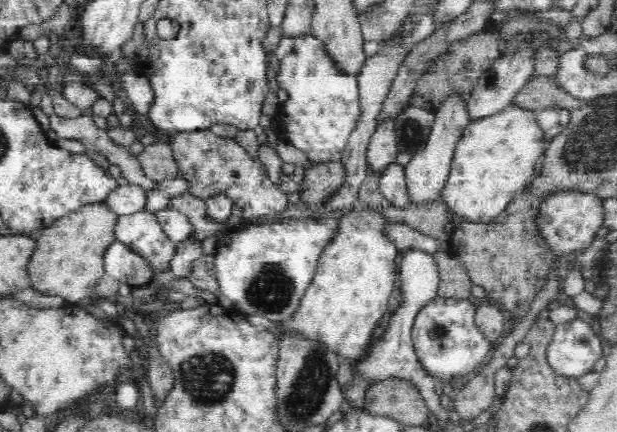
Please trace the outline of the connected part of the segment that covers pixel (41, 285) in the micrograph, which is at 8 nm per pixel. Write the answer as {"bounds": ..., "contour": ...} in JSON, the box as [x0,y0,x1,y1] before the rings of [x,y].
{"bounds":[26,202,119,302],"contour":[[[104,202],[83,205],[36,234],[36,249],[26,266],[30,286],[43,295],[59,295],[70,302],[95,297],[95,284],[105,274],[104,254],[117,240],[117,217],[119,214],[111,211]]]}

